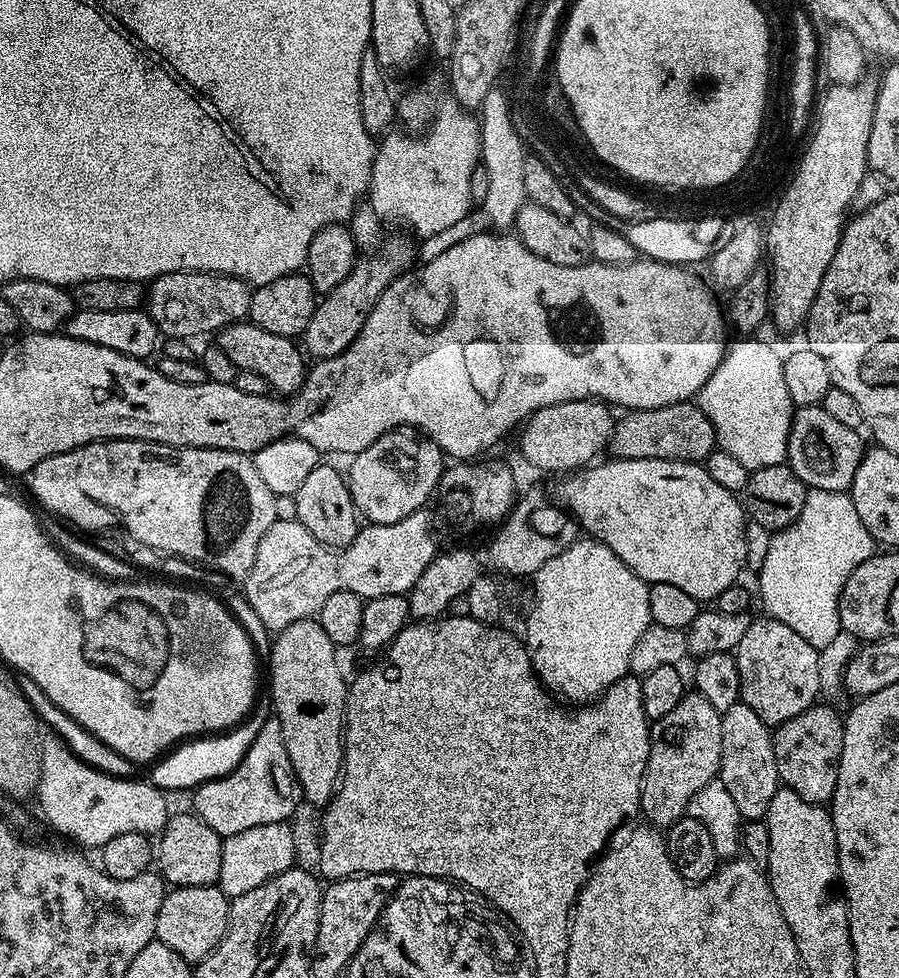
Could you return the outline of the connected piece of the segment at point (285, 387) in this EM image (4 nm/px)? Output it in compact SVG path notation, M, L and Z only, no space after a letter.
M241 322L231 324L229 328L220 329L214 344L228 355L230 362L234 362L237 370L258 374L266 381L269 389L275 390L277 393L291 394L297 392L304 385L305 357L298 347L297 341L291 336L270 334L270 330L262 330L262 326L251 322Z

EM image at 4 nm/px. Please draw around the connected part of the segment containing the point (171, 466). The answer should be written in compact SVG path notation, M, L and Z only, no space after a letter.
M95 440L93 444L84 444L80 448L71 448L65 452L42 458L42 462L38 462L32 468L27 480L29 486L32 487L33 498L42 506L40 508L45 513L67 522L73 529L85 528L86 531L96 534L101 528L119 525L133 541L137 540L138 543L145 544L148 548L157 548L160 554L184 557L185 560L199 562L204 568L219 572L229 581L240 582L250 574L250 570L254 566L254 558L258 554L258 542L262 542L262 534L266 534L266 530L270 530L270 526L277 520L274 514L274 502L277 496L270 490L270 486L266 486L266 482L262 482L258 470L254 470L251 455L234 450L172 448L169 444L155 444L149 440Z

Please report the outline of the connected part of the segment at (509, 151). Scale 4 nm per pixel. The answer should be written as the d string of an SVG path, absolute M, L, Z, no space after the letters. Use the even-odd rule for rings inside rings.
M496 87L491 88L480 107L481 165L490 177L489 193L480 202L480 206L469 211L462 217L461 221L454 222L448 229L443 229L441 233L421 239L420 252L418 248L418 258L421 263L433 261L434 258L438 258L439 254L450 249L451 246L456 246L458 242L474 237L478 233L500 232L509 229L515 223L518 210L526 202L525 182L522 179L526 148L515 130L509 105L502 100L500 91Z

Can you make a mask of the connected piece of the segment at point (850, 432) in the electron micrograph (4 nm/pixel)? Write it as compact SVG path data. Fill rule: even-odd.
M823 406L797 407L790 426L786 463L809 489L847 493L866 451L866 443L860 435L857 429L841 426L830 418Z

